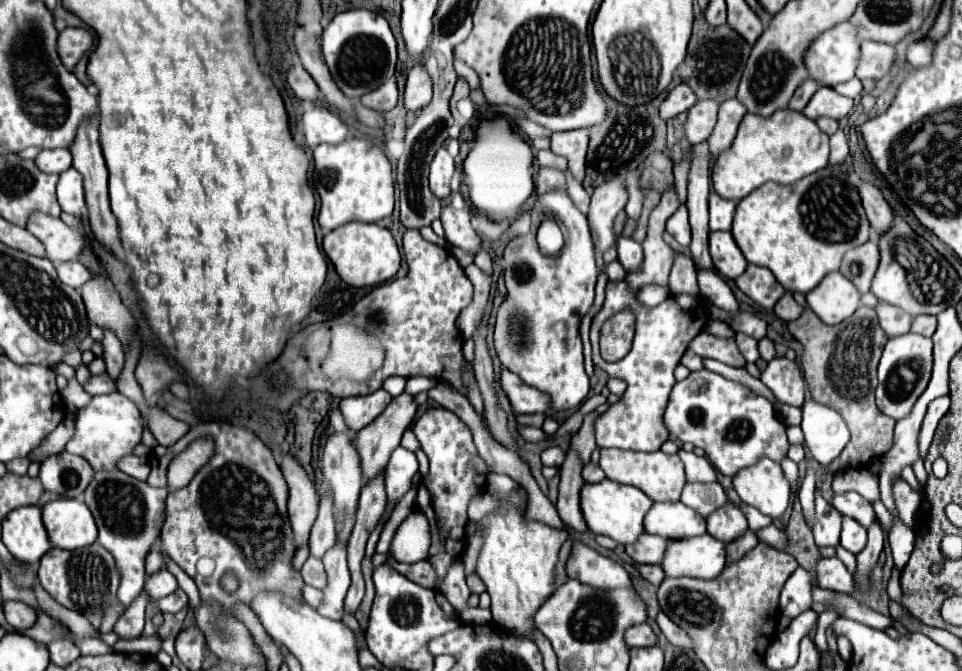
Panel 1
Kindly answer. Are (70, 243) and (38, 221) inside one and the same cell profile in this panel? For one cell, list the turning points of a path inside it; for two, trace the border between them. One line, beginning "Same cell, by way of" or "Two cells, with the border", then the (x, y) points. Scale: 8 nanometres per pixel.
Same cell, by way of (69, 239)

